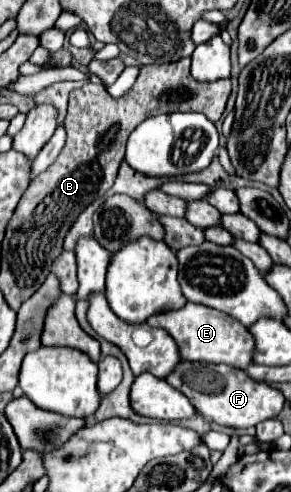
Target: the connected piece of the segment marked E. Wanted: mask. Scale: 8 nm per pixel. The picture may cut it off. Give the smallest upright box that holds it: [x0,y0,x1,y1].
[149,303,255,369]

